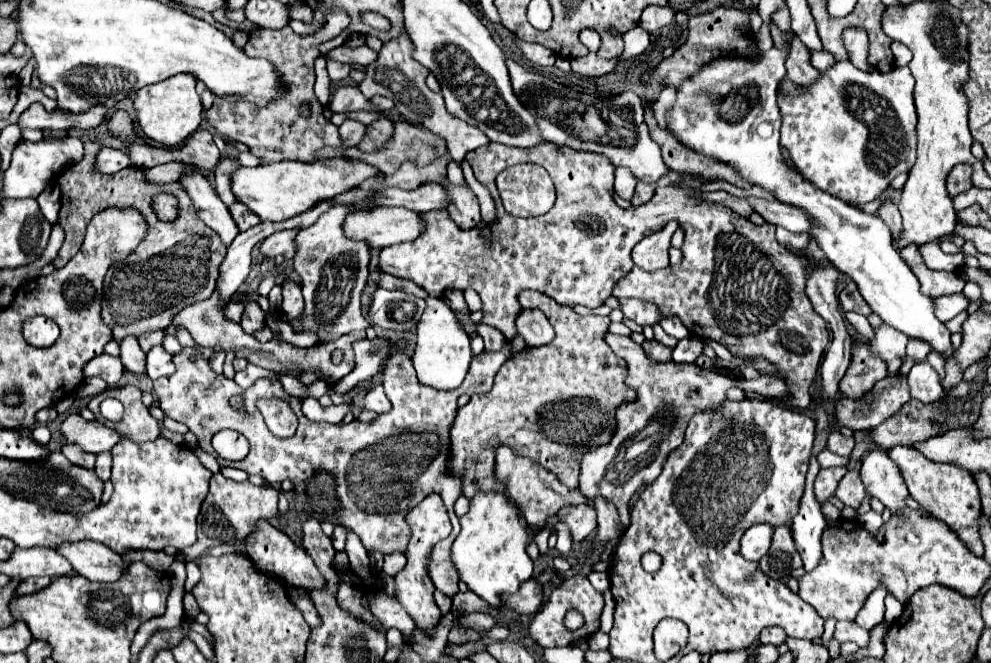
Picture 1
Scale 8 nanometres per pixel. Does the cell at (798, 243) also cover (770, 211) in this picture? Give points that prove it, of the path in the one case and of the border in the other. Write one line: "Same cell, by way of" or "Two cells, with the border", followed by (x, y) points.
Two cells, with the border (775, 227), (782, 227), (786, 230), (789, 230), (790, 232), (795, 233), (809, 233)

